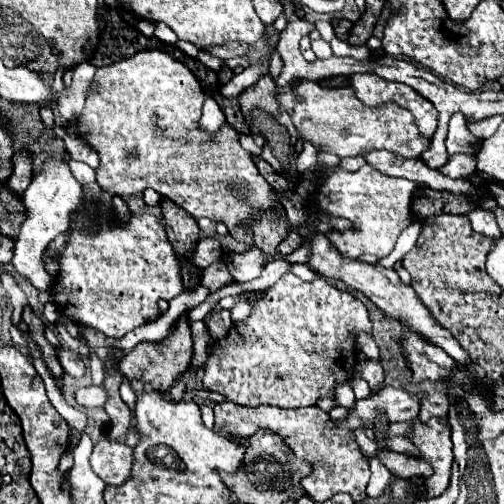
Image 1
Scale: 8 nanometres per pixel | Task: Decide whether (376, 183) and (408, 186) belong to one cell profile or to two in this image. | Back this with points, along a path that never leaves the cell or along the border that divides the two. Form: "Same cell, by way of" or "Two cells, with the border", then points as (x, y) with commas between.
Same cell, by way of (391, 186)

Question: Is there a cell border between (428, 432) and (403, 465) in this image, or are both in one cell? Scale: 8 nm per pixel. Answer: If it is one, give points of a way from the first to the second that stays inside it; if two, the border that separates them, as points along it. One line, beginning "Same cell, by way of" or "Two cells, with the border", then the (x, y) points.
Two cells, with the border (421, 458), (422, 460), (428, 462), (434, 469), (434, 474), (431, 477), (424, 477)

